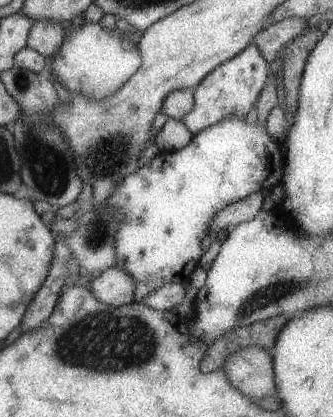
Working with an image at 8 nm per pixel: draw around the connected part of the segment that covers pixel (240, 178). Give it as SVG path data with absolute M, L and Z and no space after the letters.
M251 113L243 118L233 114L225 116L223 120L201 130L180 150L159 153L149 162L149 166L137 168L129 178L123 178L115 184L113 196L105 199L121 222L117 228L117 244L114 266L121 268L127 276L133 278L133 300L139 303L143 296L151 290L168 283L184 285L198 267L198 259L202 256L199 244L208 233L207 224L211 214L219 212L223 206L236 202L253 192L259 192L281 182L285 154L281 143L273 140L267 134L265 122L259 124L251 120Z

